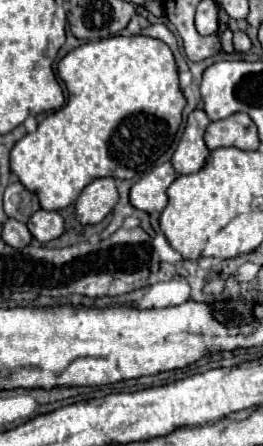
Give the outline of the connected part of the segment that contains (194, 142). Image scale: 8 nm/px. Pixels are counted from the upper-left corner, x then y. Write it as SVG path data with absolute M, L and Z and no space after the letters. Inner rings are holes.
M194 110L188 116L186 130L172 156L172 164L178 174L196 174L204 166L204 162L210 154L204 144L204 134L206 134L208 124L210 124L210 120L204 110Z

